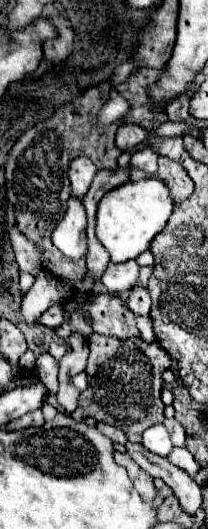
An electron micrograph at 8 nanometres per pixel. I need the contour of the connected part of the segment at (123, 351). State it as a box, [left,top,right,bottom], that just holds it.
[71,336,173,442]

